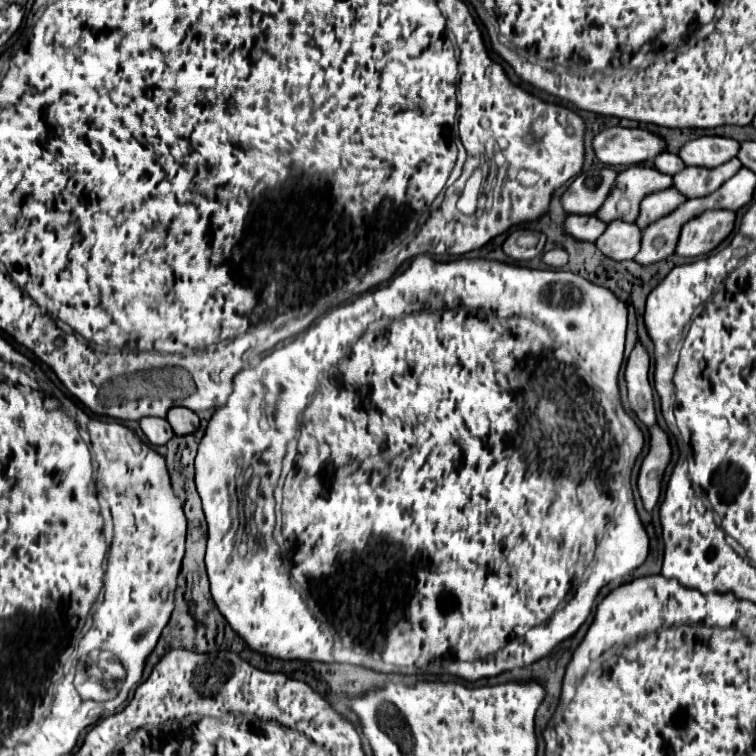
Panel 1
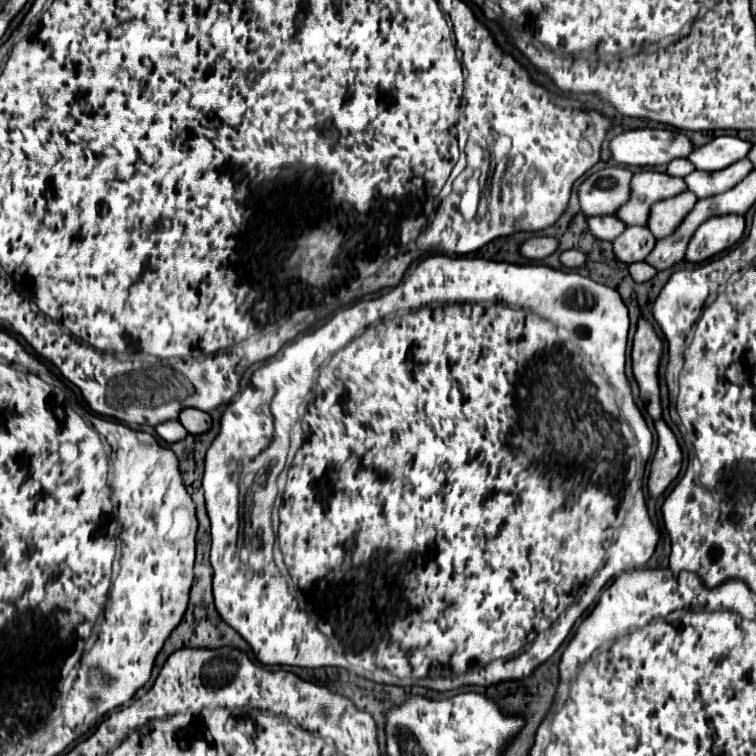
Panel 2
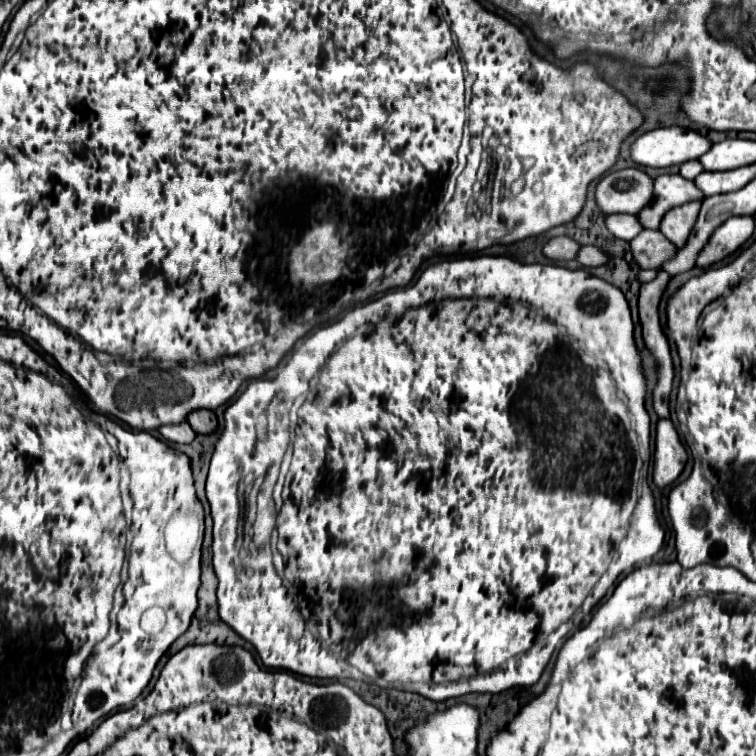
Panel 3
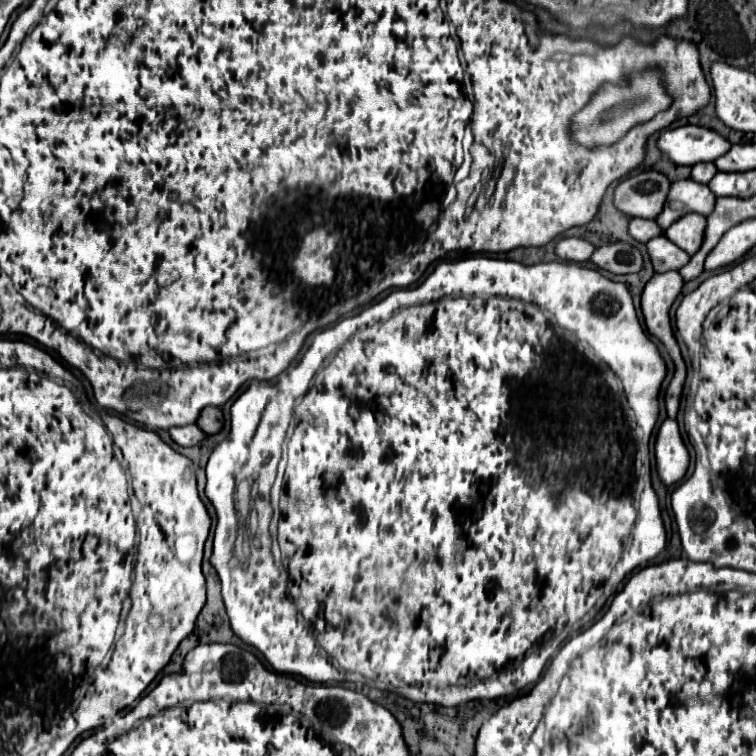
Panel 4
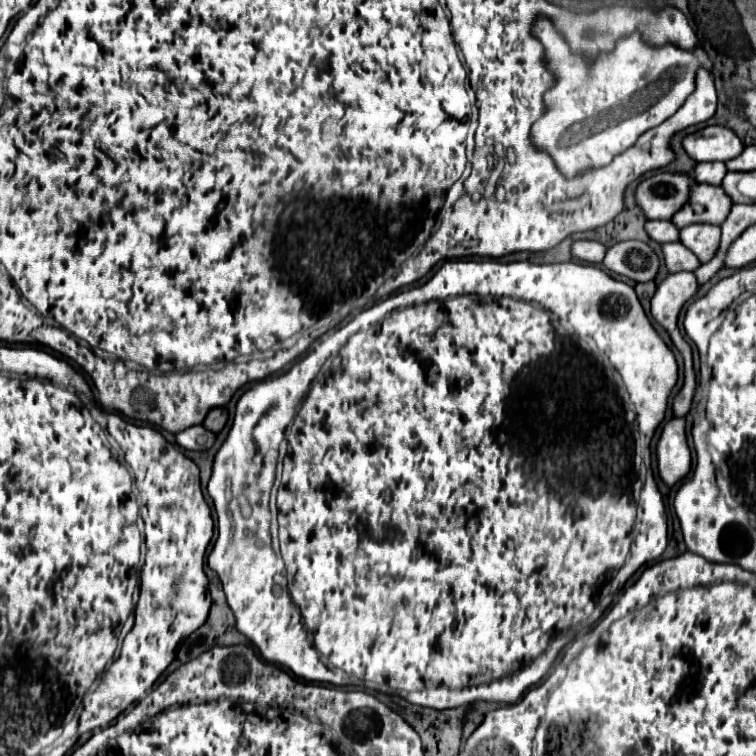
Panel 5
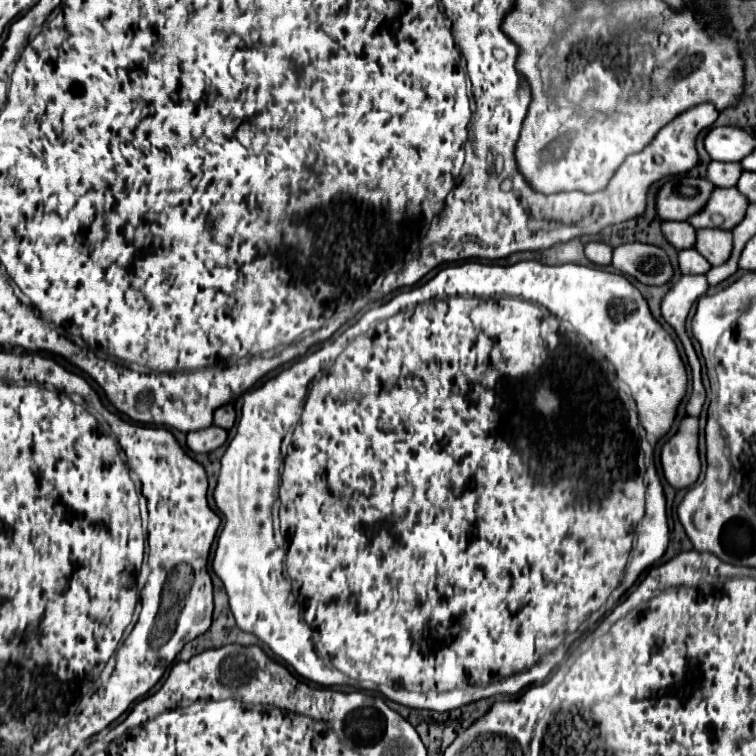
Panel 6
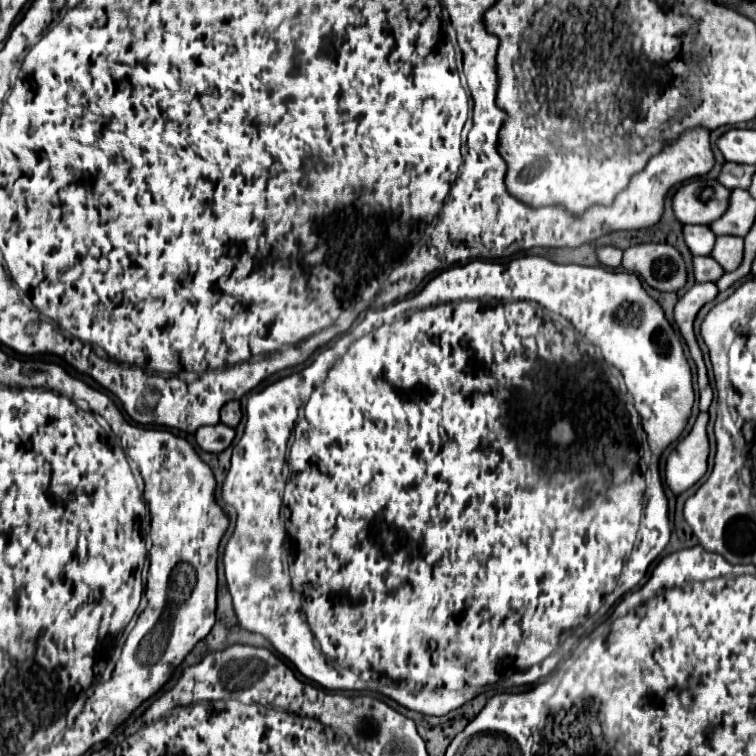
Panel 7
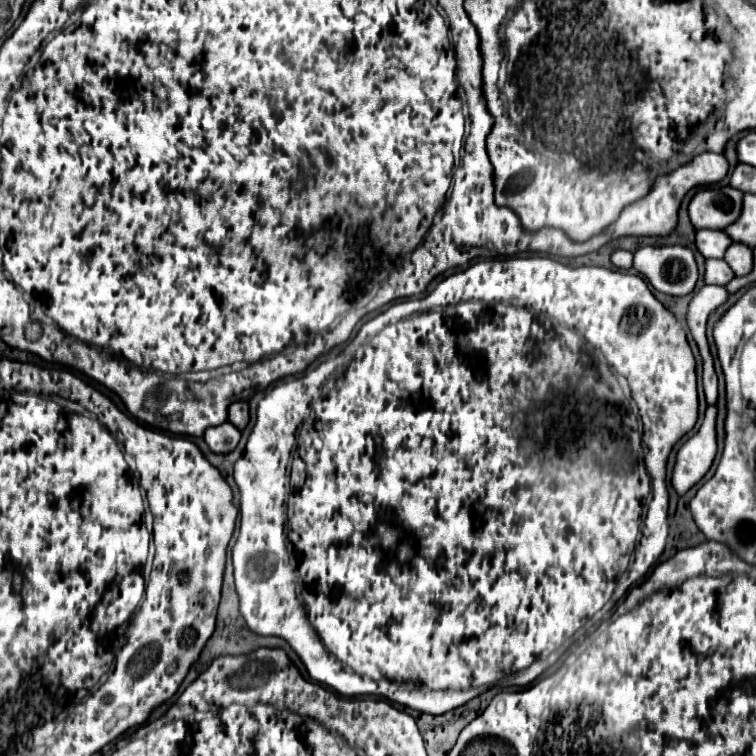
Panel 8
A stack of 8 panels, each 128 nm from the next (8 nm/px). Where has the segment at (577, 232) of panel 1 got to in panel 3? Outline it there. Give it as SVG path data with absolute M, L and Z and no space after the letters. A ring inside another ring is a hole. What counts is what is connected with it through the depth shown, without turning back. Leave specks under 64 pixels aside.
M612 214L612 216L606 216L606 226L620 240L632 240L632 238L636 238L644 230L640 220L636 216L632 216L632 214Z

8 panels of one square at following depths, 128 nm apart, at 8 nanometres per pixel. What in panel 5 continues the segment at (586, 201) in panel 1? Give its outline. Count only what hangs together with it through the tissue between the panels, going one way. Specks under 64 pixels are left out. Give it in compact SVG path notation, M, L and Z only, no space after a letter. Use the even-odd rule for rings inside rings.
M662 172L646 178L636 188L636 202L648 220L670 220L690 198L696 182L686 174Z

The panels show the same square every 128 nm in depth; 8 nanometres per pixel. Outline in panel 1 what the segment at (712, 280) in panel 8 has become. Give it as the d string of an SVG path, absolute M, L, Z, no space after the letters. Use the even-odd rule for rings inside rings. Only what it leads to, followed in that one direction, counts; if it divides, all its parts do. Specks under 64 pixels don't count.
M614 220L608 224L604 236L596 240L596 246L612 260L634 260L640 252L642 230L636 224Z

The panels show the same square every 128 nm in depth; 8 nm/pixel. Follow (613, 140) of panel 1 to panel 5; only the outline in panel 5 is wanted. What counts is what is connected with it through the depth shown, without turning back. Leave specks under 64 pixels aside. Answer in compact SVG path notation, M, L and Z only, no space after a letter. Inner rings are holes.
M706 126L684 138L686 152L696 162L726 162L744 150L742 140L726 126Z

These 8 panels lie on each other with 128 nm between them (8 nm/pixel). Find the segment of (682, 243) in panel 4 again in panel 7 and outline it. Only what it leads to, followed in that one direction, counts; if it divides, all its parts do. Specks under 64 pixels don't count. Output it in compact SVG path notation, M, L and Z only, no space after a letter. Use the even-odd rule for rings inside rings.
M718 236L712 256L726 272L732 272L742 262L744 240L742 238L734 238L734 236Z

